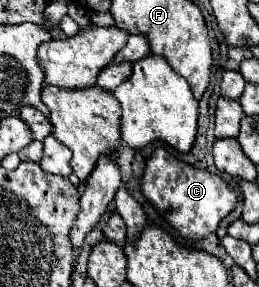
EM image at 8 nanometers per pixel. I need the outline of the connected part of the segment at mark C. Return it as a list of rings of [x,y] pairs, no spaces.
[[[158,146],[146,162],[142,192],[156,206],[156,210],[162,212],[166,220],[188,240],[200,240],[214,232],[220,220],[238,204],[238,194],[226,180],[178,160],[168,152],[166,146]]]

